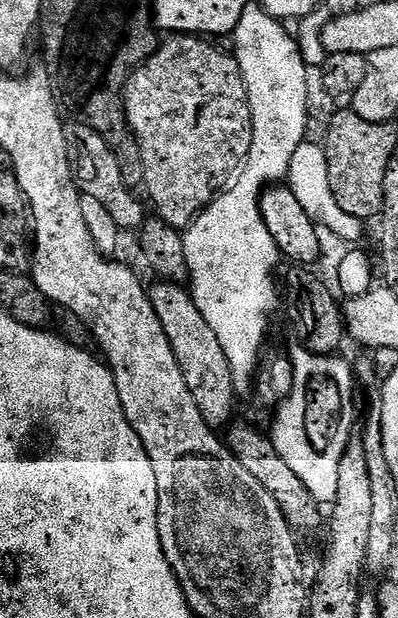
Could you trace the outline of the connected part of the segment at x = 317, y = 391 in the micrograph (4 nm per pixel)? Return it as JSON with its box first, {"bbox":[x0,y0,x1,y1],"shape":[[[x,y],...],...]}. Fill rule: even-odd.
{"bbox":[271,348,355,504],"shape":[[[297,348],[291,354],[291,361],[293,387],[288,398],[276,407],[277,419],[273,422],[271,437],[291,472],[307,484],[307,492],[311,492],[317,502],[329,504],[339,488],[339,460],[343,460],[343,452],[354,433],[355,370],[341,356],[313,354],[304,348]]]}

